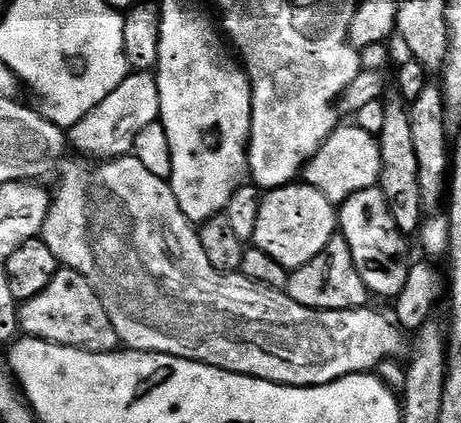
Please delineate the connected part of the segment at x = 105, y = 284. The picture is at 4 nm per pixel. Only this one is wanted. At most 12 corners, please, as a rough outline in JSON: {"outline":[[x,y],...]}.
{"outline":[[69,160],[40,239],[121,344],[292,388],[407,348],[220,272],[168,179]]}

